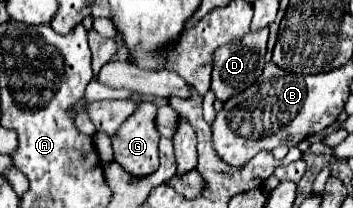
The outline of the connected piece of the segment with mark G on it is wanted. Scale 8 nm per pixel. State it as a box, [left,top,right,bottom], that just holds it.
[112,101,158,175]

